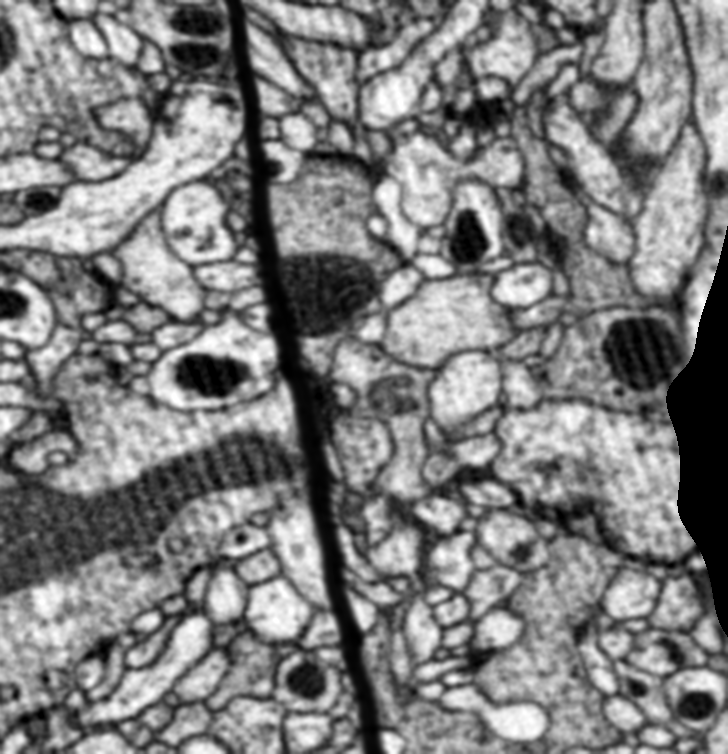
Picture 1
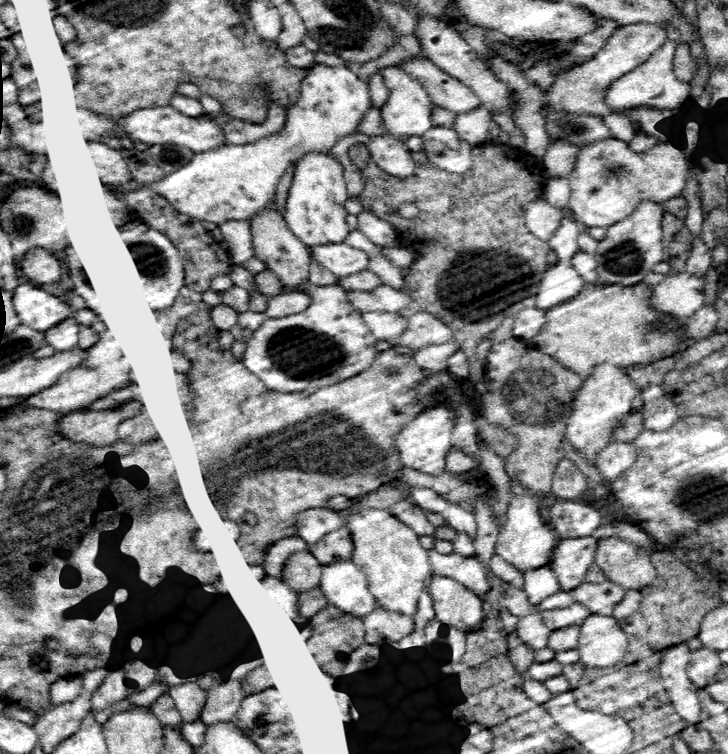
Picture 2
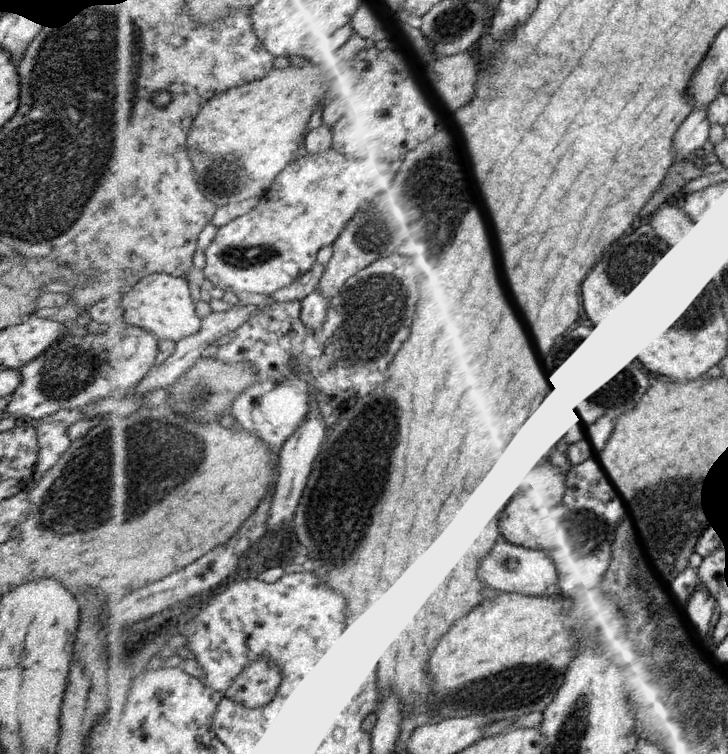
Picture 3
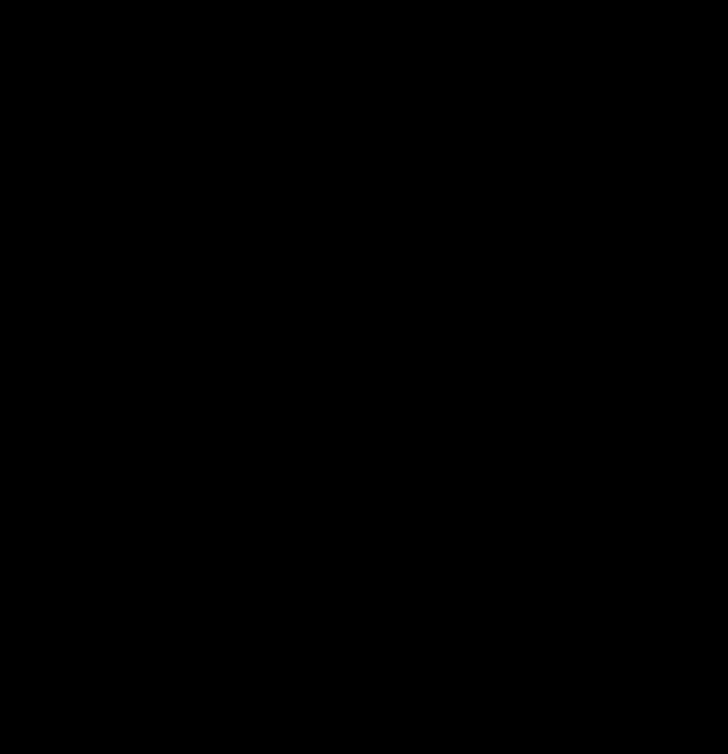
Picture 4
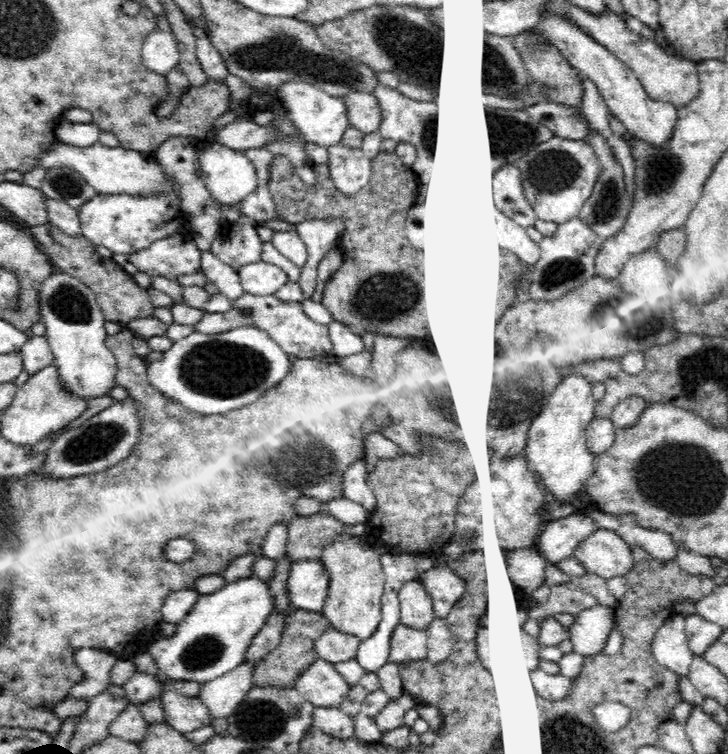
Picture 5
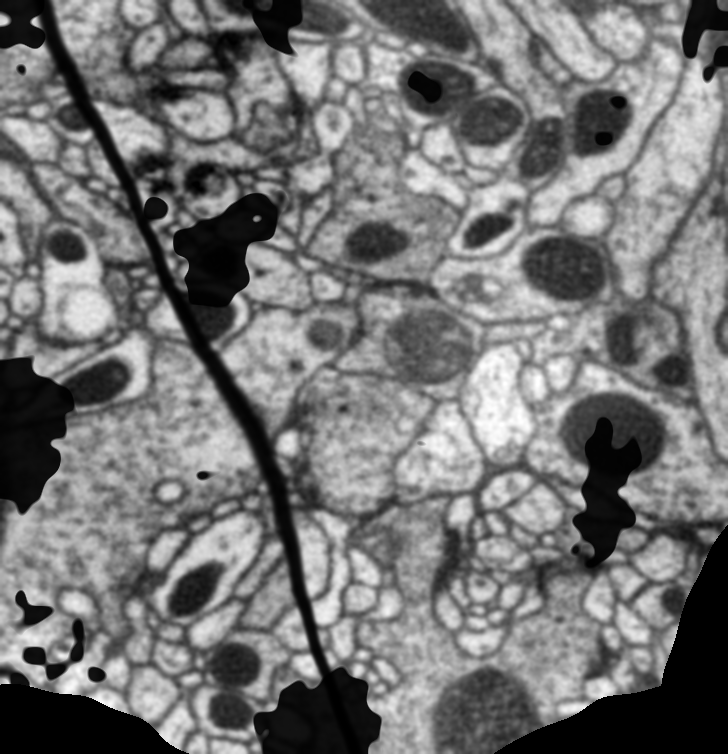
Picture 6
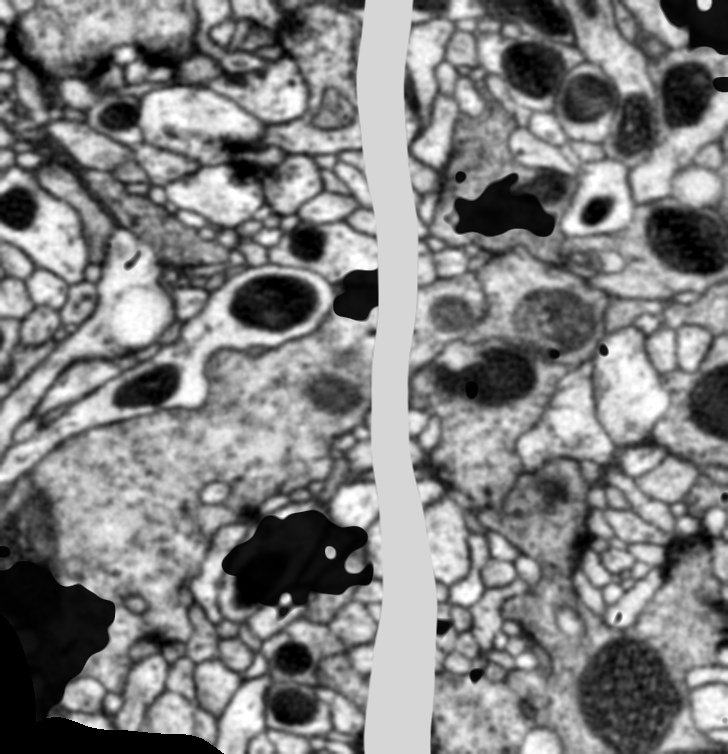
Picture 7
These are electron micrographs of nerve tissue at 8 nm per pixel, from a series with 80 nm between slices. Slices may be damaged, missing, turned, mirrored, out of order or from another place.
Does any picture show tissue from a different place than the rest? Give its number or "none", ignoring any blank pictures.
3

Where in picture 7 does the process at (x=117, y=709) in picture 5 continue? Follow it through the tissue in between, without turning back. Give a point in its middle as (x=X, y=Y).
(x=149, y=678)

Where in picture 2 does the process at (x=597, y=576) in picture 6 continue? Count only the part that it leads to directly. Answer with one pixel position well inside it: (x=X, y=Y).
(x=684, y=695)

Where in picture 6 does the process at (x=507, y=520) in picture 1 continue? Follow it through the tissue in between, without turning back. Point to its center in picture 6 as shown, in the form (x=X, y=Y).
(x=542, y=511)

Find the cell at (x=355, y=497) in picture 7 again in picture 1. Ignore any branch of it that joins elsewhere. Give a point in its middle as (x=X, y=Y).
(x=276, y=613)

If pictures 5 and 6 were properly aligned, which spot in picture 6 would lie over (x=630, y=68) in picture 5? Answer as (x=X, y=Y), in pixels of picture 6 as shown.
(x=572, y=14)

